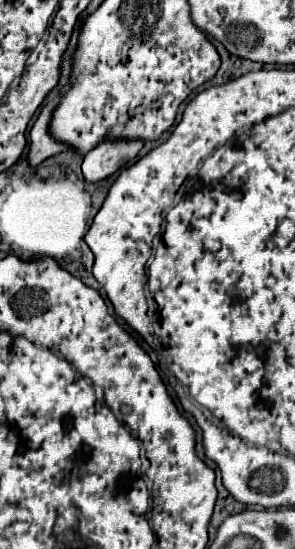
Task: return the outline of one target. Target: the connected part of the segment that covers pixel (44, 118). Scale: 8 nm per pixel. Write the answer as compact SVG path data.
M45 106L45 108L41 110L37 122L33 124L31 132L29 132L29 138L31 138L31 146L29 146L29 152L27 152L27 162L29 162L29 166L37 166L37 164L41 164L45 158L67 150L67 146L55 142L55 140L49 136L51 112L53 112L53 106Z

